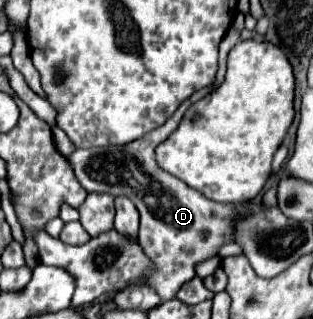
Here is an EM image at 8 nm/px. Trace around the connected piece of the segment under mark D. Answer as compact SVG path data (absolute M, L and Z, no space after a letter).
M233 27L227 31L227 34L219 44L218 71L213 84L193 93L163 126L125 146L107 146L107 148L89 148L89 150L81 148L69 156L75 176L79 178L79 182L87 192L111 194L115 198L127 196L137 206L141 214L139 246L143 248L145 256L153 262L153 270L149 272L147 278L143 278L141 282L129 282L129 286L139 286L139 284L149 286L161 296L161 300L175 298L181 284L195 276L195 264L215 256L223 244L231 242L231 238L227 238L227 218L229 218L229 208L233 204L225 206L203 198L201 192L189 188L179 178L173 178L171 174L161 170L155 162L155 146L163 142L177 128L183 114L193 102L202 99L214 87L222 84L229 50L239 40L239 33Z

